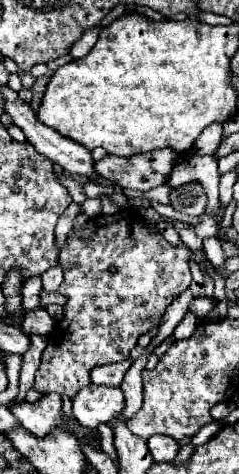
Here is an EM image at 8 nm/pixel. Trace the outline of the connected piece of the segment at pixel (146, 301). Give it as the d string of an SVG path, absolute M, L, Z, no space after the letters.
M119 210L111 216L101 214L91 218L85 228L71 230L59 256L59 264L65 274L65 280L59 288L59 292L67 298L65 316L47 336L47 348L41 354L41 364L37 368L33 388L41 394L57 392L61 396L73 398L81 388L91 384L89 372L95 366L125 360L131 348L137 344L137 338L147 334L153 326L159 326L165 308L183 290L189 288L192 282L189 256L191 250L183 242L177 246L169 244L163 234L153 230L135 210Z

